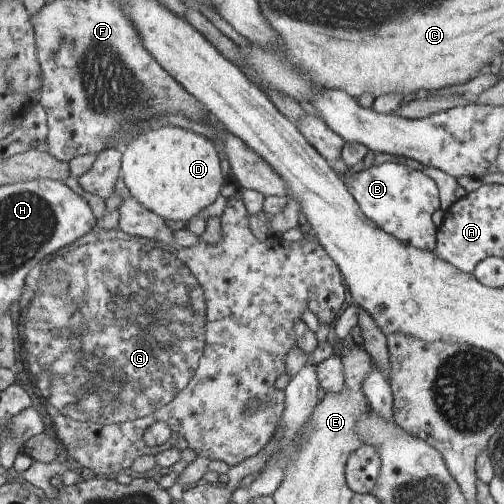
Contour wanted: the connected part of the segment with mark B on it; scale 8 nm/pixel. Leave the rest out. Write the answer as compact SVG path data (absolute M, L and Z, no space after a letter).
M395 162L377 164L364 171L352 168L346 174L345 183L351 194L354 194L363 212L378 227L399 241L421 250L432 251L435 248L435 228L431 222L431 214L439 208L439 198L433 180L417 170Z

